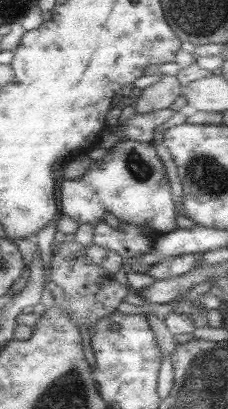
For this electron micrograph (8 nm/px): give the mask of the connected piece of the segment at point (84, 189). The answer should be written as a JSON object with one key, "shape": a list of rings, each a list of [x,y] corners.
{"shape":[[[126,140],[125,142],[118,142],[112,151],[108,152],[108,154],[106,154],[101,160],[96,160],[95,166],[92,166],[92,169],[86,172],[85,176],[82,176],[82,178],[76,180],[64,179],[62,186],[60,187],[60,211],[62,211],[62,214],[75,219],[79,224],[93,223],[96,225],[96,223],[104,221],[102,216],[104,216],[105,212],[107,211],[111,215],[114,215],[114,217],[117,217],[120,222],[135,226],[146,226],[155,234],[160,236],[177,229],[175,223],[177,212],[175,210],[175,202],[172,200],[172,190],[167,179],[162,160],[160,160],[158,154],[156,154],[156,150],[152,144],[140,143],[139,141]]]}

